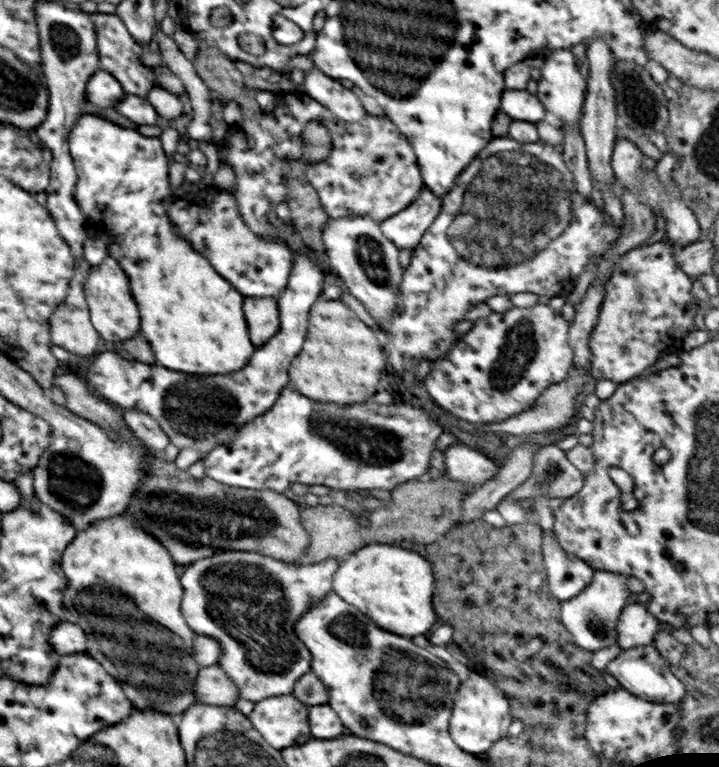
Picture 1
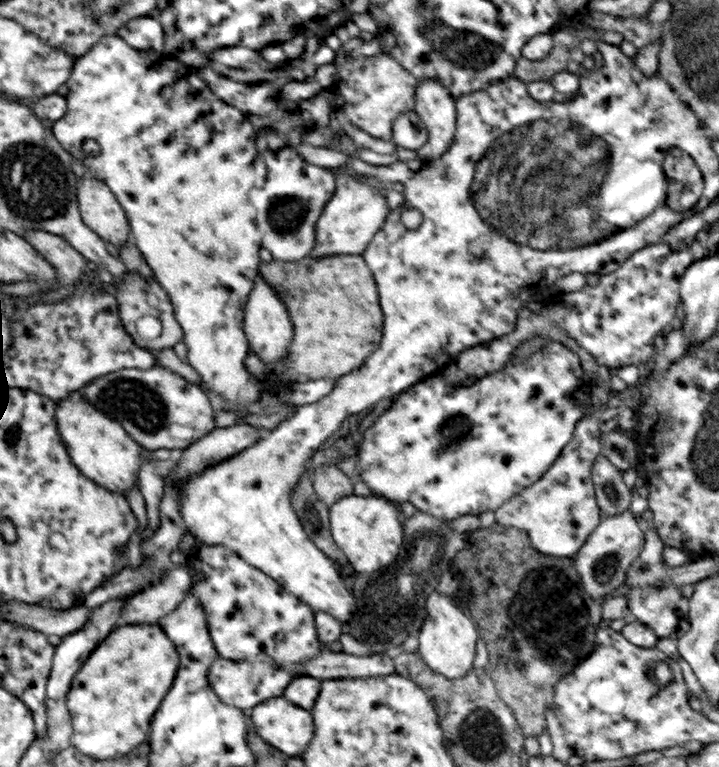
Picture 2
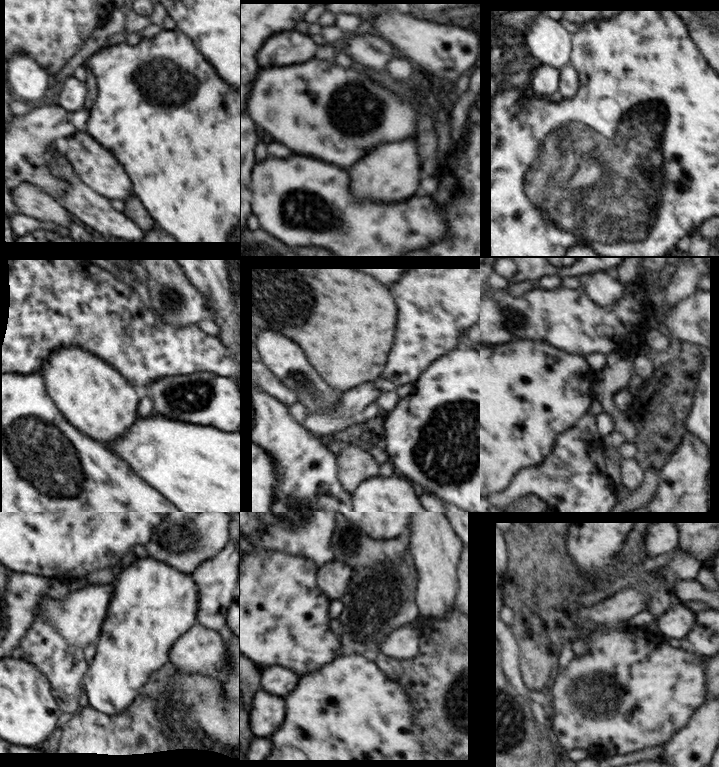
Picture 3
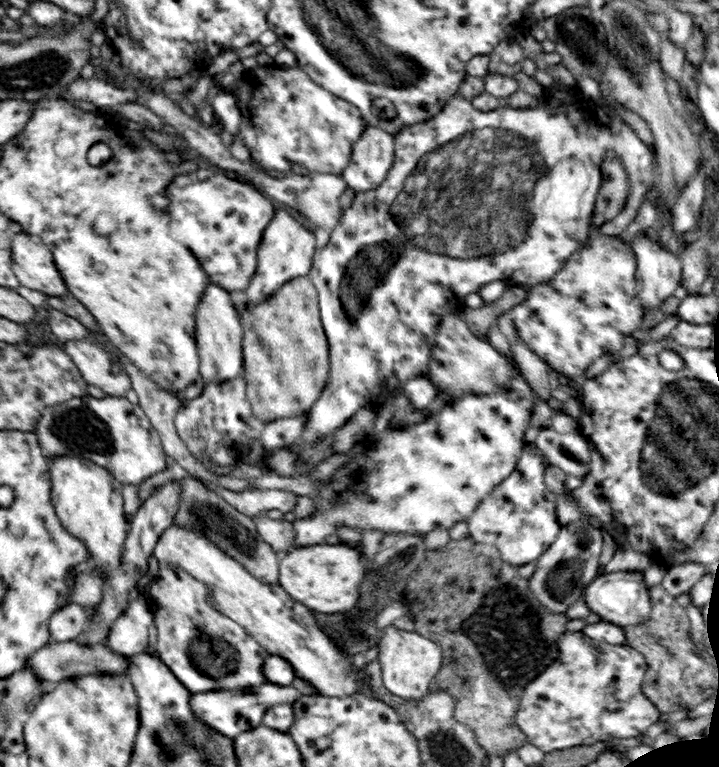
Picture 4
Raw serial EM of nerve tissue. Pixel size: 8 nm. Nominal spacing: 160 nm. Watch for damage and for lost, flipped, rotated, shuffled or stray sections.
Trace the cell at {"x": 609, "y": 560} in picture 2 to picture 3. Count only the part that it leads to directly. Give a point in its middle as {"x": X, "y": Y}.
{"x": 662, "y": 537}

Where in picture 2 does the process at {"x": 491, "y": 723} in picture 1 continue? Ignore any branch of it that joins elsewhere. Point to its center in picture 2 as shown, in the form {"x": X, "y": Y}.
{"x": 448, "y": 640}

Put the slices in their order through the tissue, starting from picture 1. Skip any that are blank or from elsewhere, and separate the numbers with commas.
1, 4, 2, 3

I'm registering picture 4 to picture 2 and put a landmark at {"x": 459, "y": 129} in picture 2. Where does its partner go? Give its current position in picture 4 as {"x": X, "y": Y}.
{"x": 394, "y": 147}

